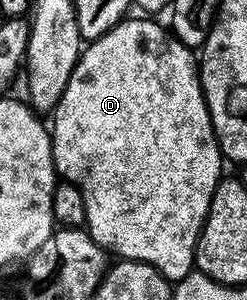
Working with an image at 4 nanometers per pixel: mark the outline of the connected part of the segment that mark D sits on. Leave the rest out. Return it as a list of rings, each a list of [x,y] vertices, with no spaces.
[[[124,18],[113,30],[101,34],[101,38],[90,41],[79,53],[79,61],[69,78],[66,90],[61,94],[58,106],[55,107],[53,119],[50,121],[51,153],[55,159],[56,173],[66,183],[75,184],[77,190],[85,198],[85,214],[87,215],[86,231],[108,253],[125,260],[139,260],[142,264],[153,266],[169,282],[184,280],[195,268],[195,247],[199,241],[199,231],[207,217],[215,187],[224,175],[225,157],[219,151],[219,140],[215,136],[215,127],[211,125],[211,115],[207,109],[207,100],[203,96],[203,86],[199,83],[199,69],[192,49],[183,45],[166,27],[154,24],[154,19]]]

